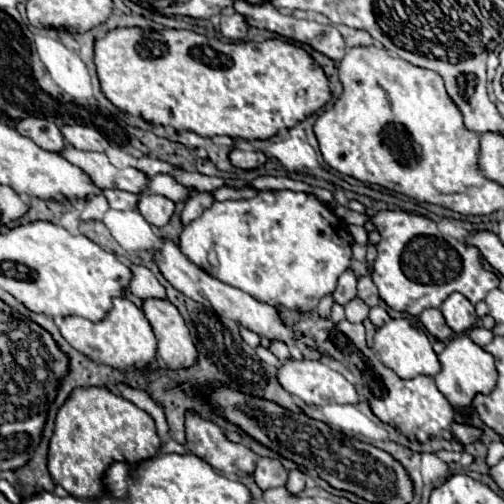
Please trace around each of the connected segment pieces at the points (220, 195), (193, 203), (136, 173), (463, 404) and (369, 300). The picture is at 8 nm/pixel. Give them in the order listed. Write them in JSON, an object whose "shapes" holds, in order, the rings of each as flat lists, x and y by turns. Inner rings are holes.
{"shapes":[[[217,188,217,190,211,190,213,198,215,200,229,200,229,198,249,198,249,196,255,196,257,190,235,190,235,188]],[[209,192,195,194,195,196,185,204,185,208,183,208,183,212,181,212,181,224,185,226,185,224,193,222,195,218,199,218,201,212,203,212,205,208,209,208,211,204,213,204,213,198,211,198]],[[65,146,61,156,67,158,71,164,79,166,83,172,87,172,93,184,101,190,117,188,133,194,143,194,149,188,147,174,137,168,117,168,103,152,83,152,73,146]],[[459,334,447,342,445,350,439,354,439,362,443,366,441,372,435,376,439,392,449,400,449,404,453,404,455,410,459,410,465,416,473,416,475,414,473,394,489,394,489,390,493,390,497,382,493,356,485,352,481,346,477,346,467,334]],[[361,276,359,282,357,282,357,296,367,304,367,306,377,306,381,300,379,300,379,294,377,294,377,286,373,284,371,276]]]}

